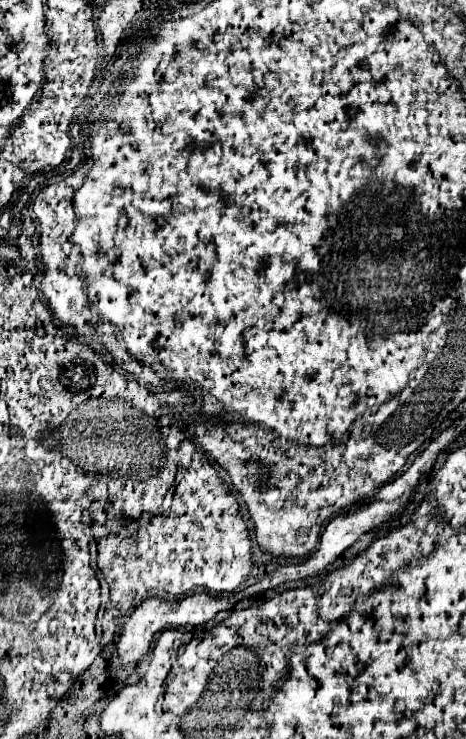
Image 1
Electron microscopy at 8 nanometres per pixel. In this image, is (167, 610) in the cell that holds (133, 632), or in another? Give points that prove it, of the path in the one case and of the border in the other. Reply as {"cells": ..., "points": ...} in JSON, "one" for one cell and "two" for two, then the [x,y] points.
{"cells":"one","points":[[140,623]]}

